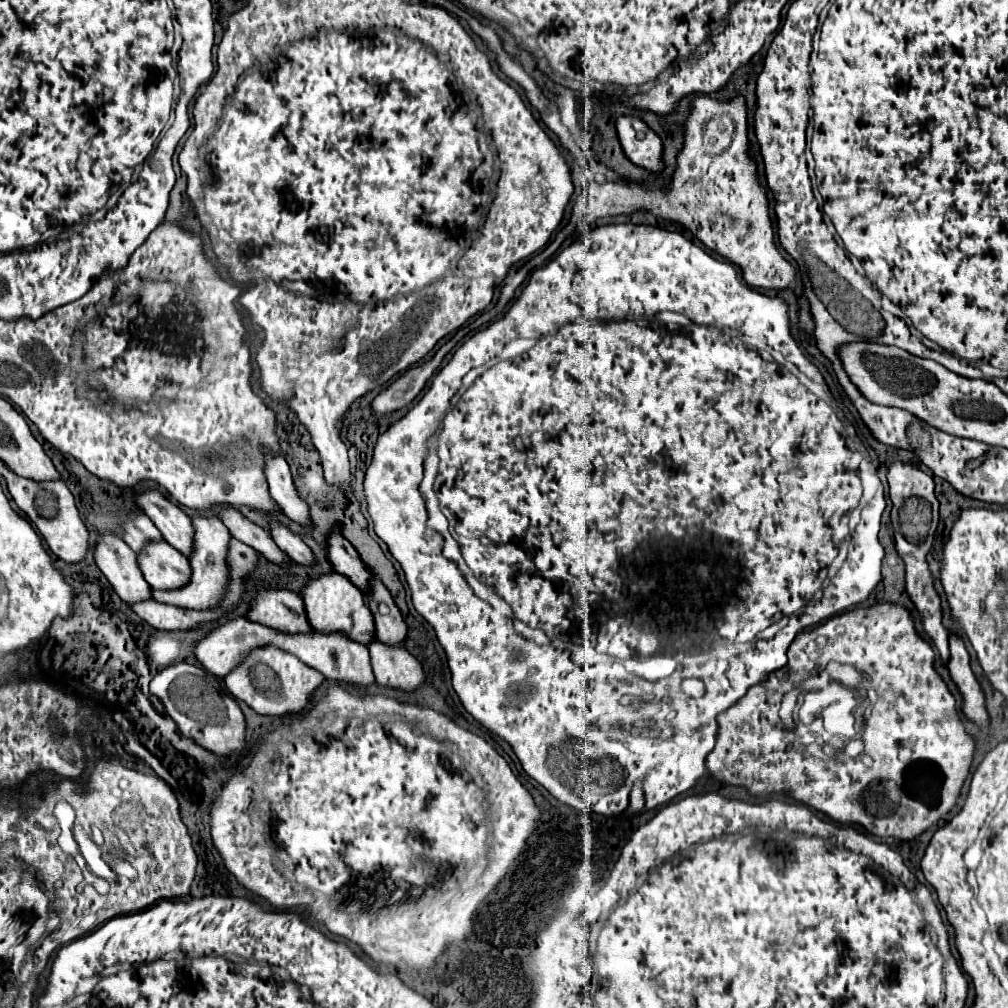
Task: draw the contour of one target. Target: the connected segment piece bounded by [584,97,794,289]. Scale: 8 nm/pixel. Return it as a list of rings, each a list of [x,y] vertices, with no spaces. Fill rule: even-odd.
[[[710,97],[694,99],[692,115],[686,121],[684,149],[678,155],[678,171],[674,173],[670,191],[644,191],[640,185],[612,177],[610,171],[598,165],[594,179],[584,189],[586,195],[596,195],[596,211],[602,211],[596,213],[596,219],[646,209],[688,227],[708,249],[738,265],[744,281],[752,287],[786,289],[794,281],[794,267],[774,245],[768,199],[756,179],[756,165],[748,155],[746,103],[742,97],[730,103]],[[606,175],[608,191],[602,191]]]

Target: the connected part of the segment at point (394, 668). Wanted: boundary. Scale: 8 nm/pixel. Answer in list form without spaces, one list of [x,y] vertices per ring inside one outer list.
[[[380,641],[370,643],[370,659],[376,681],[390,689],[414,693],[424,683],[422,665],[402,647],[388,647]]]

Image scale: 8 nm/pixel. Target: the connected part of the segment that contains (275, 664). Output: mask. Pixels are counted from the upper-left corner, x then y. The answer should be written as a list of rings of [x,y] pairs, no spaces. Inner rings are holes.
[[[274,647],[254,649],[236,667],[236,671],[224,677],[228,691],[236,699],[250,705],[256,713],[270,715],[270,717],[288,717],[288,715],[304,713],[314,697],[314,691],[322,685],[322,681],[324,681],[322,673],[300,663],[300,659],[296,659],[294,655]]]

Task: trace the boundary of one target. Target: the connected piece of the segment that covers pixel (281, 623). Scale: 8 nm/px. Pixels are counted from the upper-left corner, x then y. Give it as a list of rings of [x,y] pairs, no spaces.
[[[260,589],[250,621],[290,635],[312,633],[300,595],[284,589]]]

